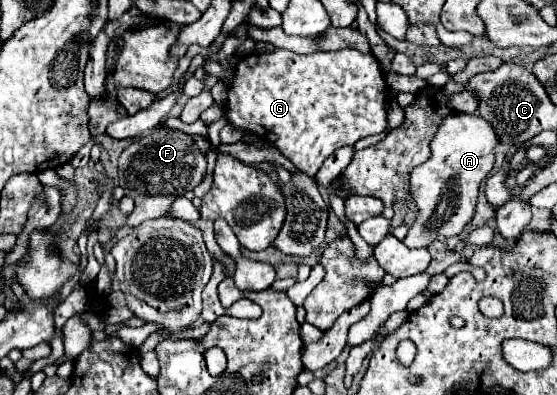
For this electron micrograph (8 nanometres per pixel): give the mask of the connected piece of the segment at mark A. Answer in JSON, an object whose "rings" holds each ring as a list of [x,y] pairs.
{"rings":[[[449,114],[445,120],[441,120],[441,126],[431,142],[431,158],[423,162],[421,166],[413,168],[411,172],[411,198],[419,206],[419,218],[415,220],[413,228],[409,230],[405,238],[405,246],[419,248],[431,244],[439,234],[443,238],[451,238],[463,232],[463,228],[471,222],[477,206],[477,194],[481,180],[491,172],[495,164],[495,146],[499,144],[497,132],[493,132],[491,124],[487,120],[481,120],[479,114]]]}

